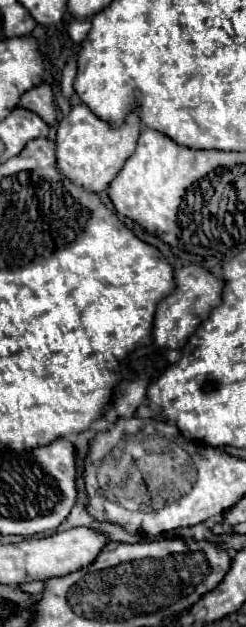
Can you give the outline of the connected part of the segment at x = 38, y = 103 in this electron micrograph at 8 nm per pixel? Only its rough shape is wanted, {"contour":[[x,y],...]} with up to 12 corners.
{"contour":[[46,80],[30,88],[18,106],[56,122],[54,94]]}

